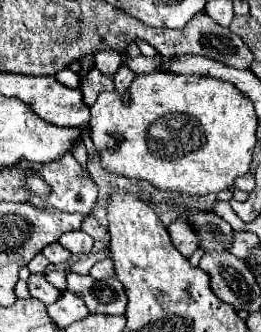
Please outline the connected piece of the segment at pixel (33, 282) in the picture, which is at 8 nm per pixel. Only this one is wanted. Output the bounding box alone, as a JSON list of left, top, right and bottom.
[27,275,61,305]

